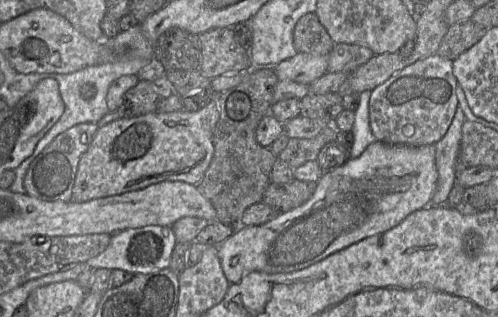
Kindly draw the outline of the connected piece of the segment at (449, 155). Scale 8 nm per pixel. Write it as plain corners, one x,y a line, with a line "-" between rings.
458,105
446,134
434,144
436,147
435,164
438,171
438,182
431,205
446,205
449,193
455,185
456,163
465,119
464,112

